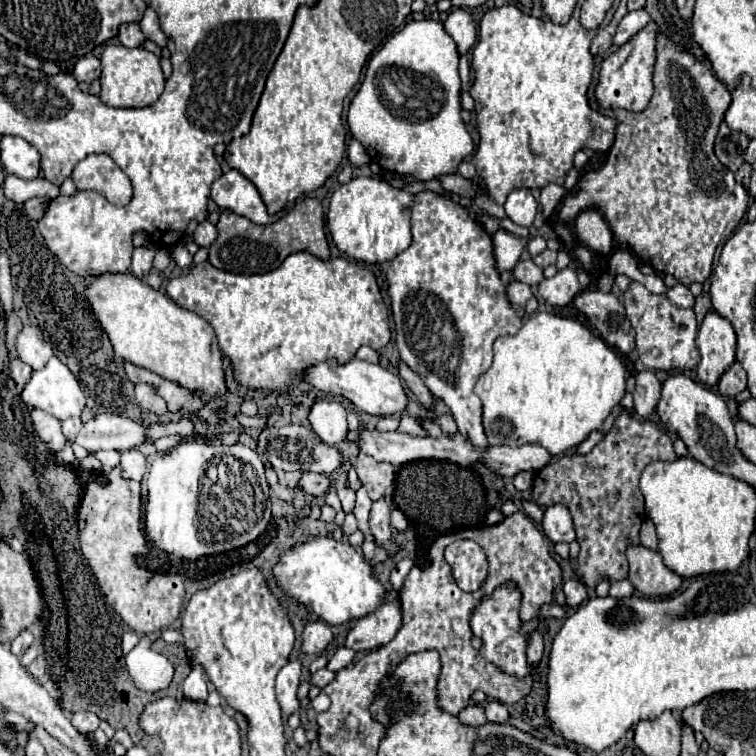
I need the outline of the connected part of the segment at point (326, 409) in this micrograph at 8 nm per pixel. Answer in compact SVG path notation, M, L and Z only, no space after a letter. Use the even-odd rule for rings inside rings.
M316 400L308 420L312 424L312 430L318 434L318 438L326 444L338 444L346 438L348 426L346 426L346 410L340 402L334 400Z

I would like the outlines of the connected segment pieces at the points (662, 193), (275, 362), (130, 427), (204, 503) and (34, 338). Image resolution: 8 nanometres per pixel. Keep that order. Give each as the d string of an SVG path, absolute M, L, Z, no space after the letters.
M658 34L654 74L654 96L642 112L614 110L618 128L606 164L580 180L576 196L570 198L568 194L564 198L558 220L572 222L586 208L596 208L610 224L618 246L634 252L656 272L672 274L680 284L690 286L692 282L704 282L710 276L716 248L736 230L748 208L748 192L736 184L734 174L714 156L714 138L724 112L730 106L726 84L720 82L702 60L696 60L688 52L678 52L674 42L664 34Z
M294 252L282 262L280 268L254 276L222 272L206 260L198 266L192 266L186 276L170 280L166 294L178 306L196 312L212 324L222 354L234 364L238 382L252 388L284 388L294 378L284 376L284 372L294 374L326 358L348 362L354 358L360 346L382 350L390 342L388 308L382 302L376 276L362 262L344 256L320 260L310 252Z
M100 414L86 422L76 436L76 444L88 452L98 450L132 450L146 440L146 430L150 422L138 422L122 414Z
M182 442L170 454L156 454L156 458L150 466L150 472L148 472L148 504L146 504L146 520L144 520L146 534L156 548L162 548L170 556L182 558L182 560L194 560L194 558L210 556L210 554L222 554L222 552L236 550L236 548L246 546L252 540L256 540L266 530L268 522L270 522L270 492L268 492L266 478L264 478L264 464L262 464L258 452L252 450L250 446L240 444L240 442L232 444L232 446L226 446L226 444L212 446L212 444L204 444L204 442Z
M26 324L22 328L22 332L18 334L16 350L18 350L20 360L30 364L34 370L42 368L50 360L50 356L54 354L52 346L42 338L42 332L30 324Z

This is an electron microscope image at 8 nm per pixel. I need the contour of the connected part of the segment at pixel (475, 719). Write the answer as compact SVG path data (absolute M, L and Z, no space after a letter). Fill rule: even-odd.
M474 704L474 706L468 706L464 708L460 714L458 714L460 722L464 726L472 726L472 728L478 728L478 726L484 726L486 724L486 716L484 716L484 708L480 704Z

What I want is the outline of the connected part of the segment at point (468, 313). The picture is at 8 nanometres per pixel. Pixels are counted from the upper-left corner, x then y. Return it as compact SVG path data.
M420 192L416 194L412 206L412 244L390 262L386 280L392 316L396 322L396 346L400 358L422 378L428 390L450 408L458 424L458 432L474 446L486 448L488 442L482 430L482 402L474 394L474 386L492 366L494 340L500 336L514 336L522 328L522 318L510 306L506 286L496 270L492 236L478 220L470 216L466 208L440 194Z

